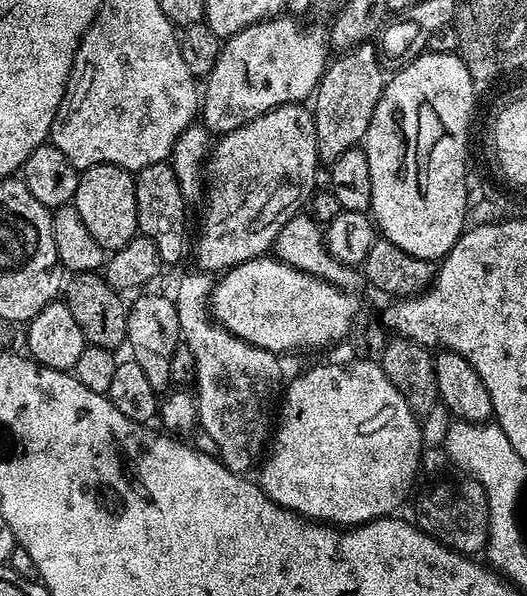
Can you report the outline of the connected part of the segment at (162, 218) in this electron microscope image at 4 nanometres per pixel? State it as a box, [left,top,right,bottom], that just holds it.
[134,162,188,266]

